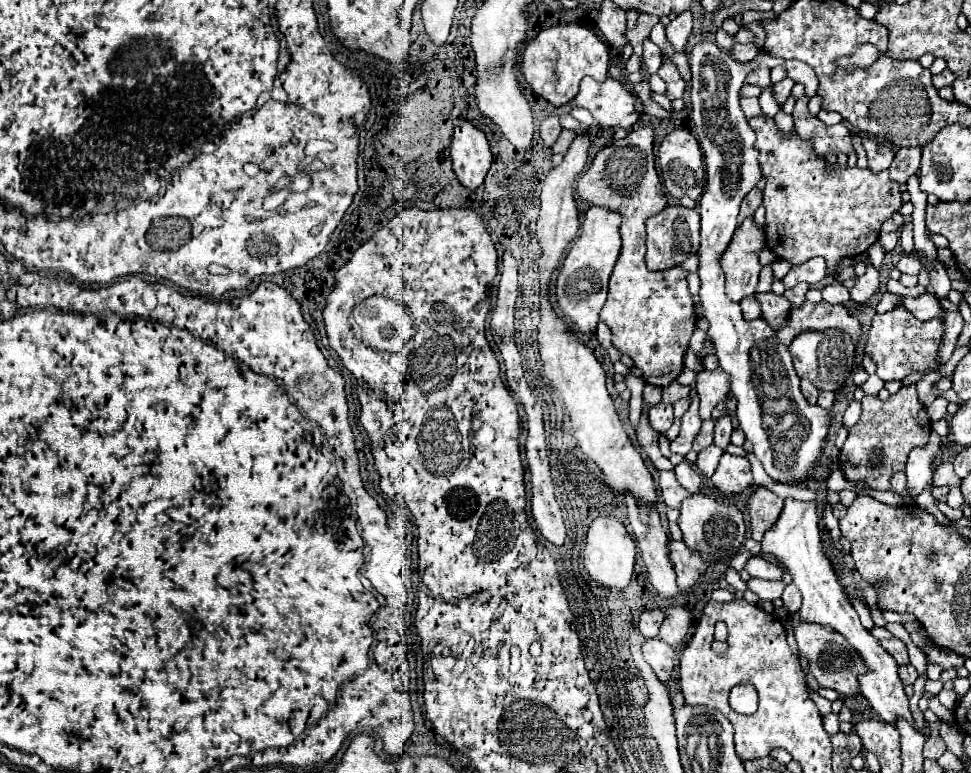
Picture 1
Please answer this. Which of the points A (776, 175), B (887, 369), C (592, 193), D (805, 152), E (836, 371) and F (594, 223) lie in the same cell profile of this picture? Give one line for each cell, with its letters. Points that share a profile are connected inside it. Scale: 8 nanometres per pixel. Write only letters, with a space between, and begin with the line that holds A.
A D
B
C
E
F

